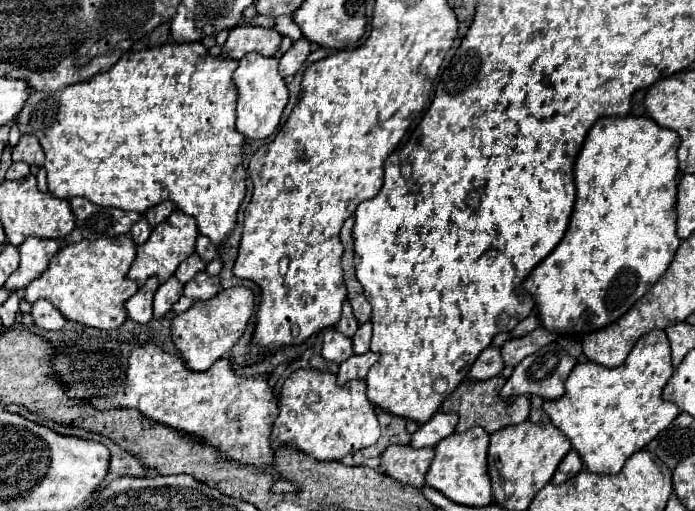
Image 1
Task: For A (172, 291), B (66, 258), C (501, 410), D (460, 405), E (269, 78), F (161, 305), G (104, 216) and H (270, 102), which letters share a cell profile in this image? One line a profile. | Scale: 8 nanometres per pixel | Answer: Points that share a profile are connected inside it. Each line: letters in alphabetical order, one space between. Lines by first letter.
A F
B
C D
E H
G

